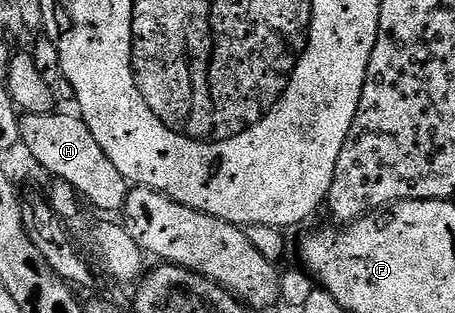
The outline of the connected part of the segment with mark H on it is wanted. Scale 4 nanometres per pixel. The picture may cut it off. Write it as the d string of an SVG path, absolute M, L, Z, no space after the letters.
M54 111L51 114L24 114L20 117L20 121L21 142L25 143L34 154L37 167L42 173L50 172L54 181L67 182L76 190L78 197L85 199L86 196L101 212L120 213L124 209L125 199L131 185L123 178L123 174L119 174L119 170L115 170L111 158L107 158L107 154L103 154L103 146L99 146L99 142L95 142L95 134L91 134L91 130L80 115L60 116Z

